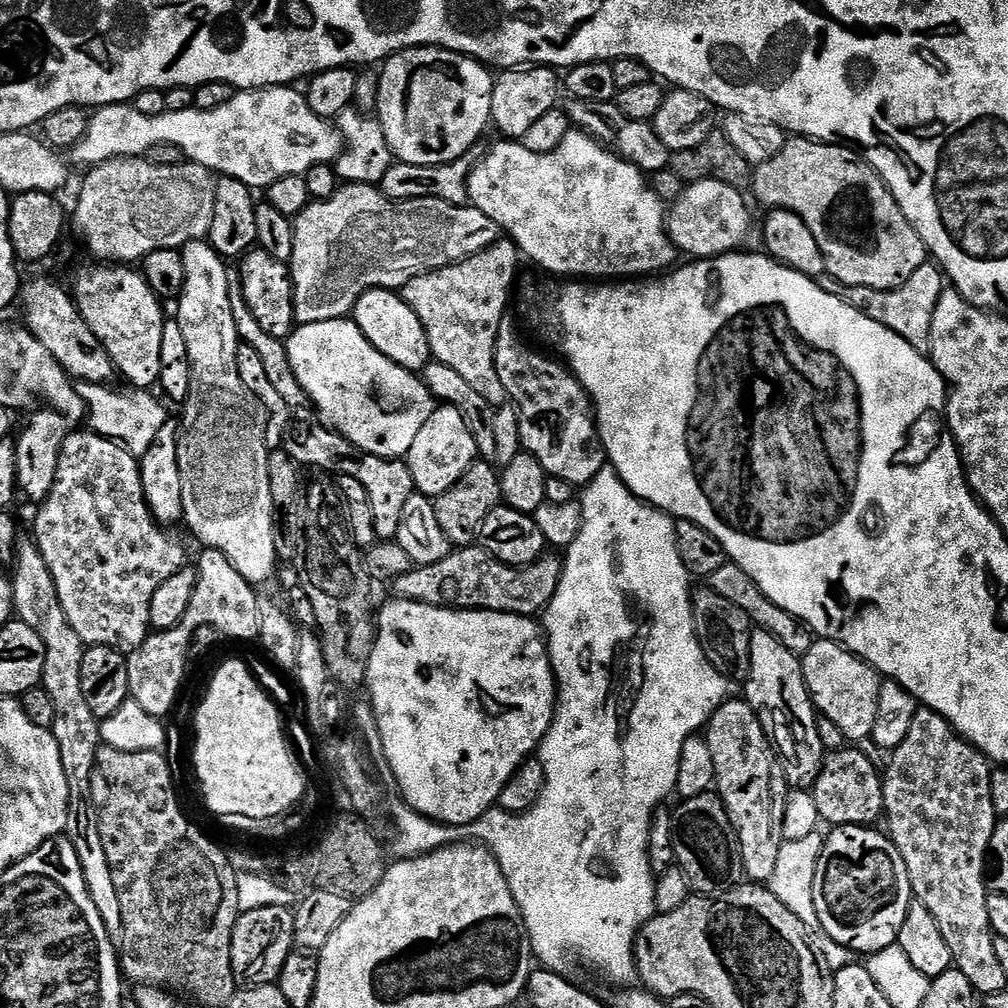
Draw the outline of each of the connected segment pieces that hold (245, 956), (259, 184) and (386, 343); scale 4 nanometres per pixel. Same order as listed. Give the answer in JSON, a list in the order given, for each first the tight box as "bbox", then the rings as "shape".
[{"bbox":[227,905,295,985],"shape":[[[289,905],[262,906],[258,910],[241,911],[232,931],[232,941],[228,947],[227,963],[232,963],[232,972],[245,985],[275,984],[286,966],[286,958],[294,950],[295,911]]]},{"bbox":[70,86,345,190],"shape":[[[292,86],[279,88],[250,88],[237,91],[222,106],[214,110],[202,110],[192,107],[181,112],[163,112],[157,116],[138,114],[131,103],[106,104],[91,113],[88,128],[80,141],[70,149],[71,163],[95,166],[107,160],[116,160],[119,156],[143,157],[152,146],[166,144],[176,146],[184,152],[191,163],[206,166],[221,177],[229,176],[242,182],[253,190],[267,190],[278,178],[302,176],[319,164],[332,164],[337,161],[345,149],[345,140],[335,123],[310,110],[307,95],[303,91],[295,92]]]},{"bbox":[350,288,433,373],"shape":[[[375,288],[357,298],[350,316],[356,321],[370,346],[386,354],[390,362],[402,366],[406,371],[423,373],[424,368],[433,359],[427,331],[422,326],[418,314],[404,301],[403,295],[386,288]]]}]

